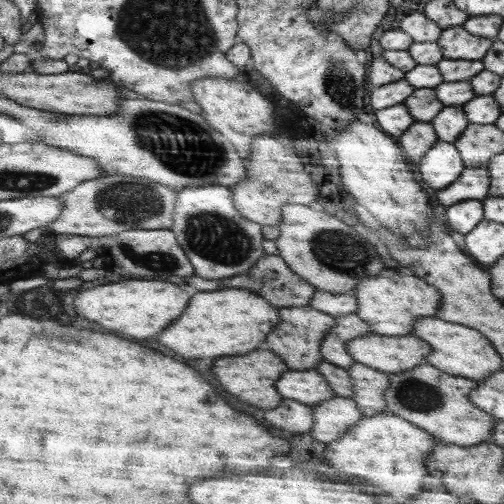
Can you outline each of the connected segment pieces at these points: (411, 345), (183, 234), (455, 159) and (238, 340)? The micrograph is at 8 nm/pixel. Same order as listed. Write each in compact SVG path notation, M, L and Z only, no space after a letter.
M370 333L352 339L349 351L355 362L389 374L420 366L431 354L432 346L412 334L388 336Z
M214 184L180 191L175 218L176 224L171 229L195 264L196 275L202 278L216 280L243 275L266 255L262 250L260 224L248 220L236 208L234 192L228 186Z
M438 141L420 159L418 172L421 180L436 191L443 190L455 183L463 172L464 162L459 149L453 143Z
M224 288L216 292L200 292L192 298L192 308L188 308L186 316L172 324L172 328L164 330L158 336L158 342L184 358L247 355L279 326L280 318L280 311L275 306L272 308L266 297L248 292L248 289Z

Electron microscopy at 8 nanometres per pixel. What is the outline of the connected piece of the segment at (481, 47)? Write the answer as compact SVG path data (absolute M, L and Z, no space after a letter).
M462 26L443 29L444 40L437 40L442 56L454 60L480 60L492 46L492 40L472 36Z

